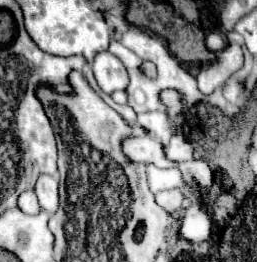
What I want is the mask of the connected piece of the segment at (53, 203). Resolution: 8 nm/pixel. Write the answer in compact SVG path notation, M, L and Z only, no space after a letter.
M39 175L39 179L37 179L34 190L37 193L37 199L39 199L41 211L45 211L47 215L57 211L57 199L59 199L57 185L59 185L59 181L51 175Z

